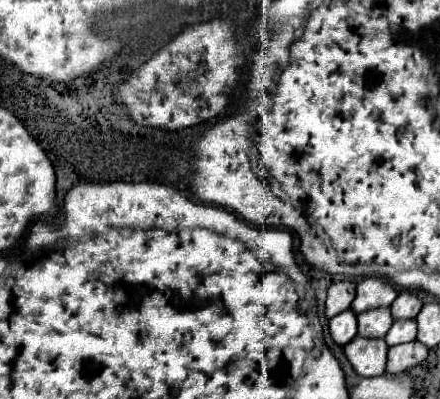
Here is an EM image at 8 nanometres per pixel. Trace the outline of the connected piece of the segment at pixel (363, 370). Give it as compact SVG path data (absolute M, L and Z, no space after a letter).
M355 337L351 343L343 347L345 357L361 377L377 377L385 373L387 363L387 343Z

